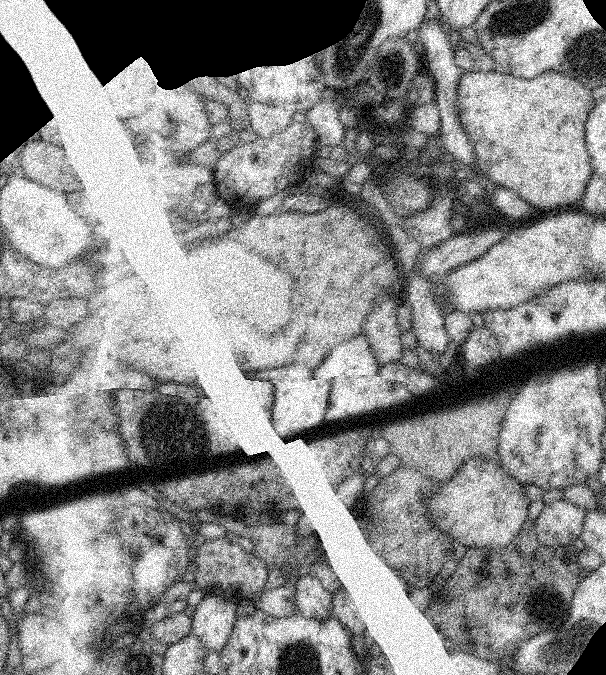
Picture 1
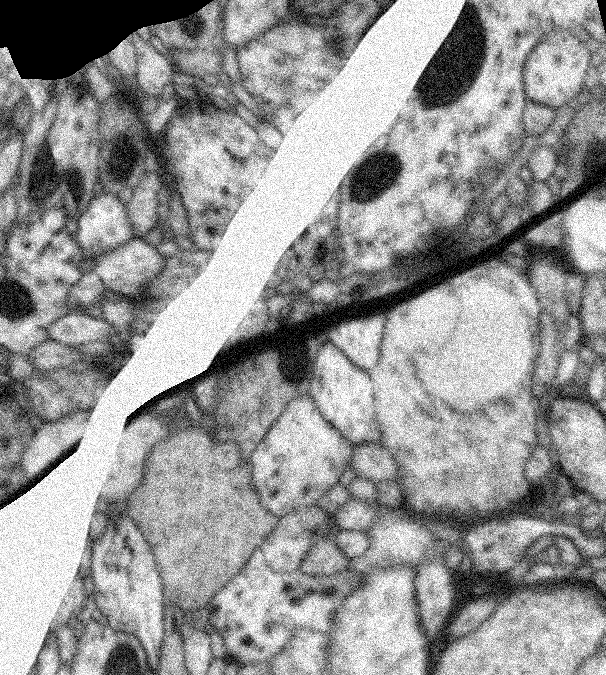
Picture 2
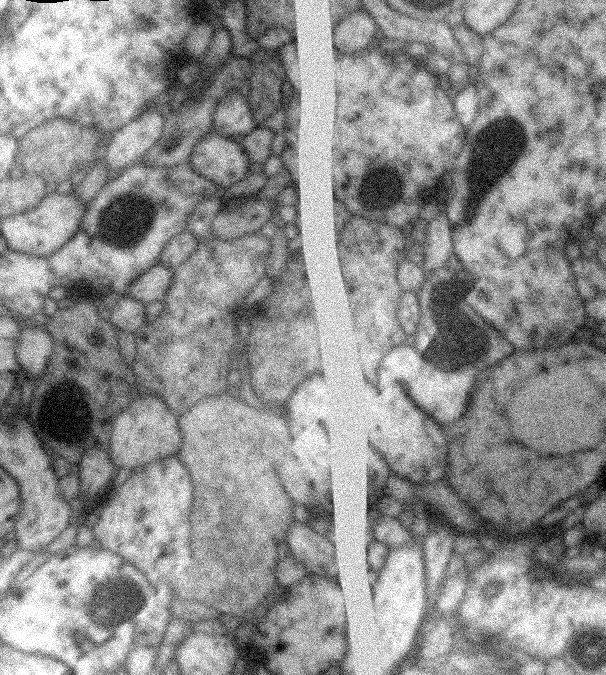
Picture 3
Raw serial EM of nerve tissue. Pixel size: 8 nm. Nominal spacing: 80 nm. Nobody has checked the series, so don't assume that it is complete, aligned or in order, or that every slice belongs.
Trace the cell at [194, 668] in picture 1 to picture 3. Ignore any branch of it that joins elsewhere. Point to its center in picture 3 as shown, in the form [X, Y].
[233, 120]

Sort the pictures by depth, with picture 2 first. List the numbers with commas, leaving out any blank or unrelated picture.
2, 1, 3

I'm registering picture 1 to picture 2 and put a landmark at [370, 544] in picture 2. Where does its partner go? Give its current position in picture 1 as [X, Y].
[453, 312]

